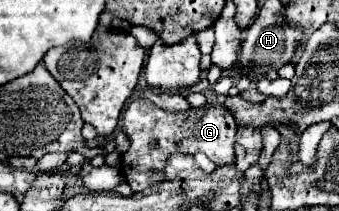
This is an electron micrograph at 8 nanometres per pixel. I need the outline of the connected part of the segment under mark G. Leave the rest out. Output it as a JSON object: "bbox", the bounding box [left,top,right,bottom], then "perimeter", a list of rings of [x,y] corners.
{"bbox":[121,99,237,193],"perimeter":[[[135,99],[123,113],[121,129],[131,139],[127,153],[121,155],[121,173],[135,193],[145,191],[151,183],[159,181],[167,157],[177,151],[185,155],[205,153],[217,165],[229,165],[235,161],[233,143],[237,125],[223,105],[205,103],[203,107],[189,109],[185,113],[167,113],[153,105],[149,99]]]}

